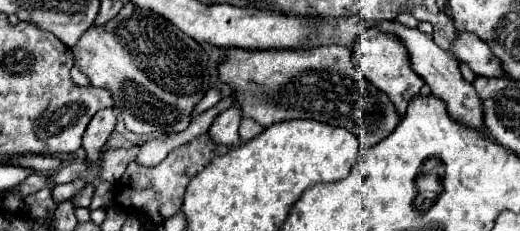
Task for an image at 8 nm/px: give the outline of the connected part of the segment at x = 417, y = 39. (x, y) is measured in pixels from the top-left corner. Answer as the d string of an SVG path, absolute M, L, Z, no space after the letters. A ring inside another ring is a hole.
M392 20L392 22L374 22L372 24L374 30L382 32L382 34L394 34L408 50L410 54L410 62L412 62L412 70L432 88L432 94L442 98L448 106L448 112L454 114L456 122L484 130L484 122L482 122L482 104L478 100L478 94L474 92L472 84L466 82L458 70L458 58L454 58L452 52L442 50L432 36L422 34L418 28L406 28L400 22Z

